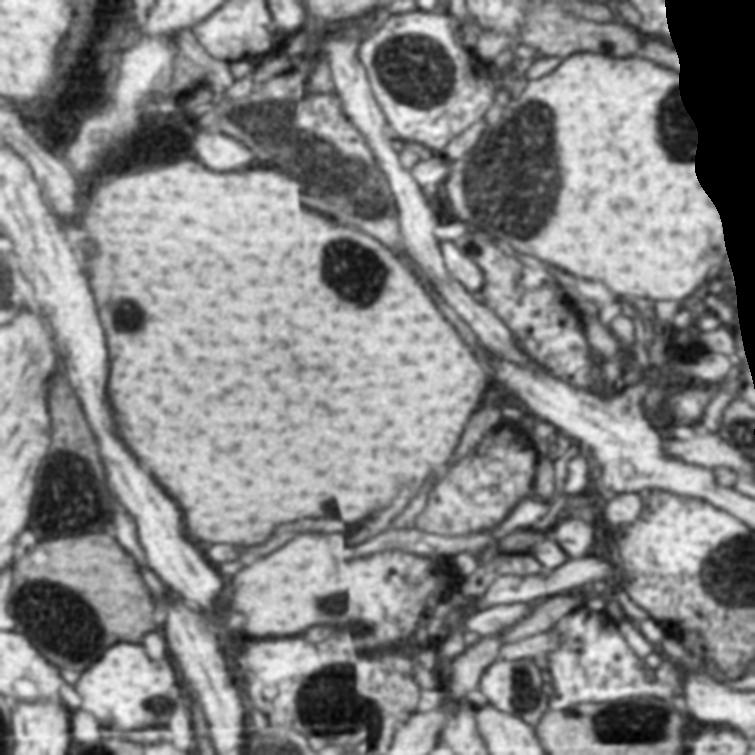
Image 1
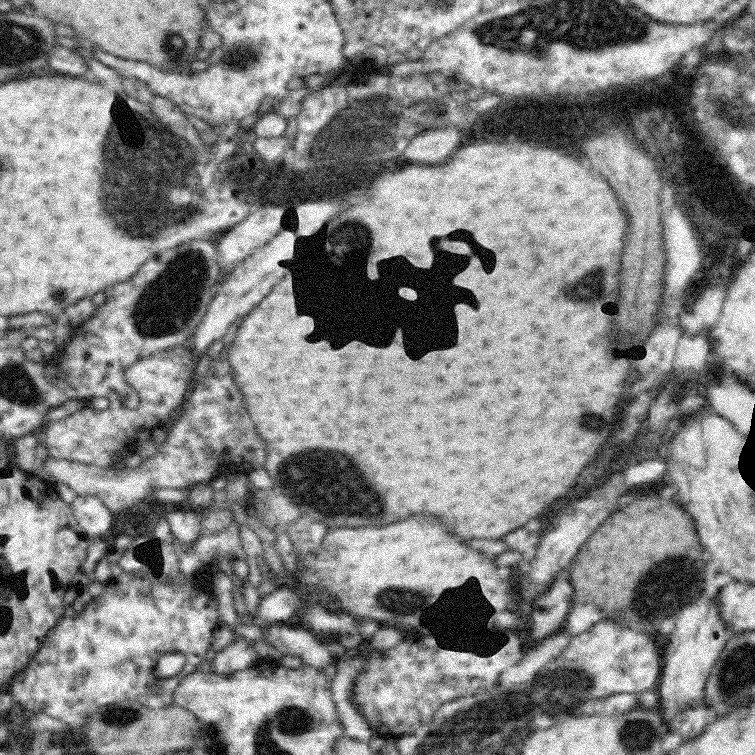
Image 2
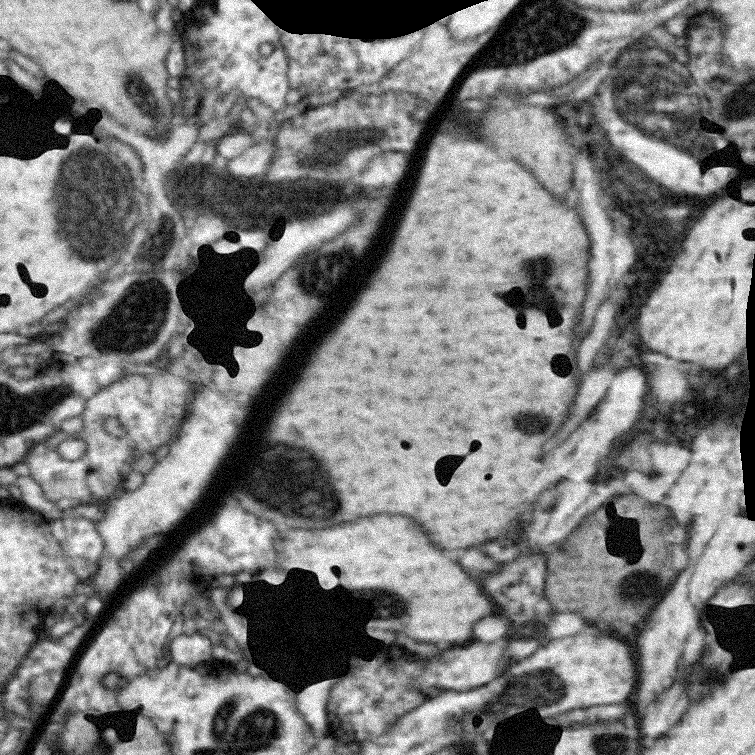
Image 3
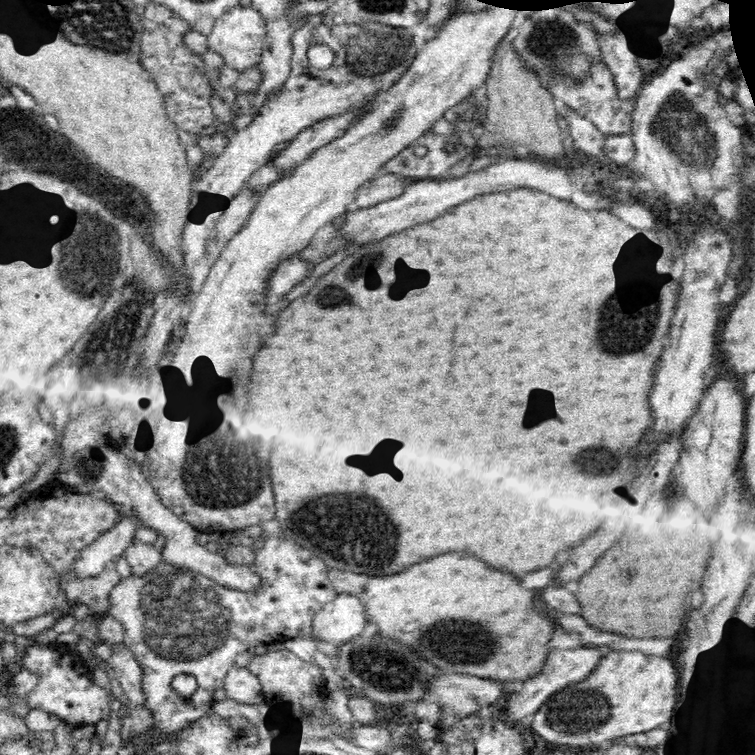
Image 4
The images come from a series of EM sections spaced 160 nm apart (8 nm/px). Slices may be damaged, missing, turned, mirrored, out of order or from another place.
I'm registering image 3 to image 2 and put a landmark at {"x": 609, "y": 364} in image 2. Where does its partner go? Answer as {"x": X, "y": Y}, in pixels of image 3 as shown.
{"x": 527, "y": 365}

